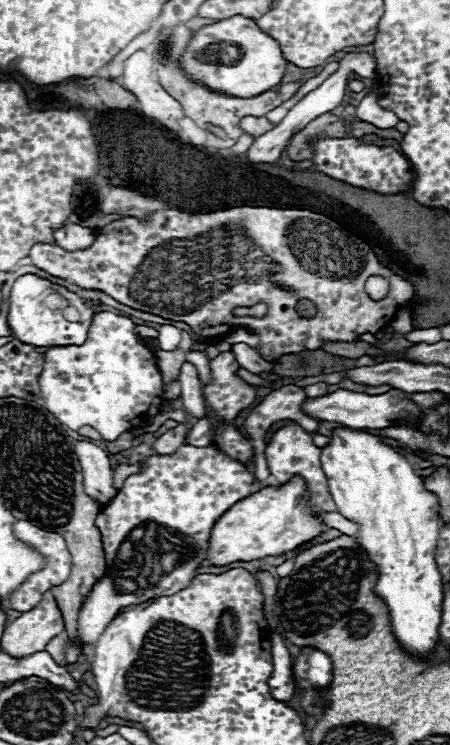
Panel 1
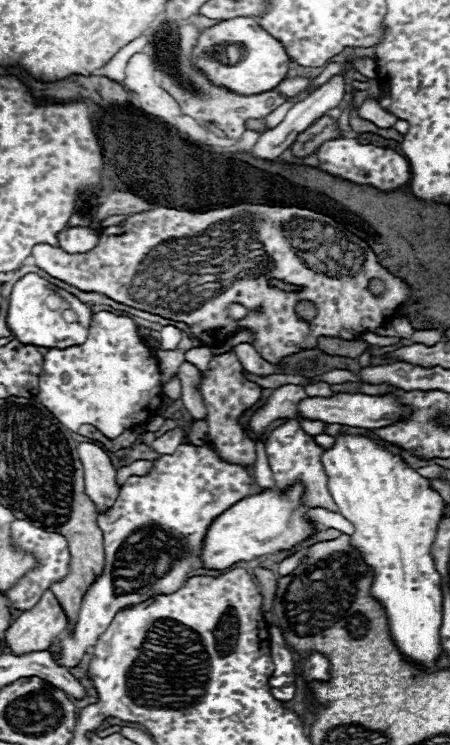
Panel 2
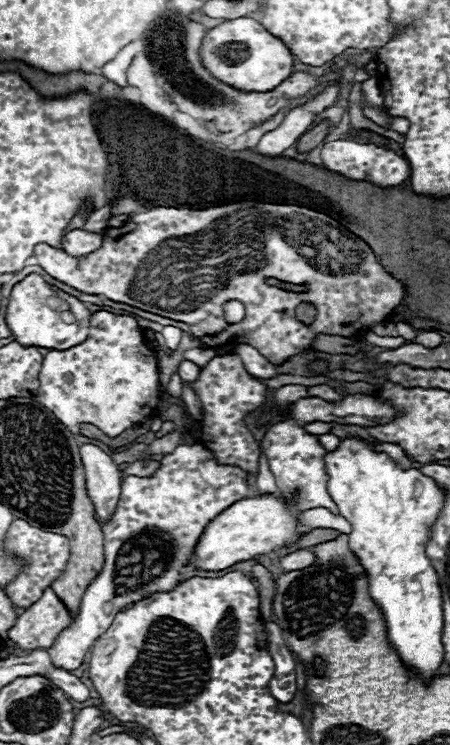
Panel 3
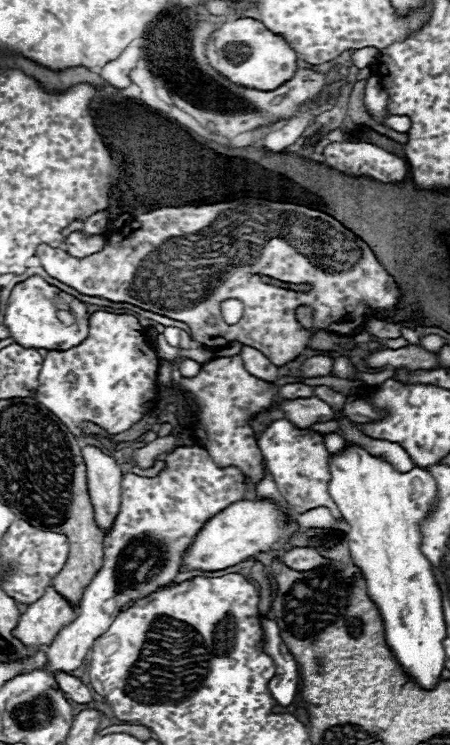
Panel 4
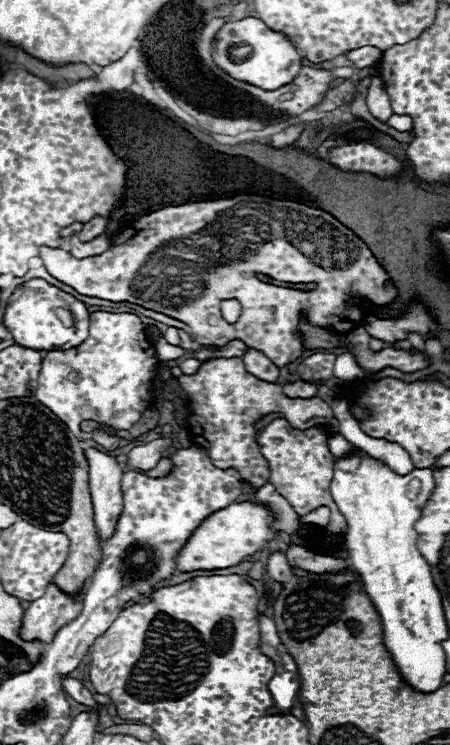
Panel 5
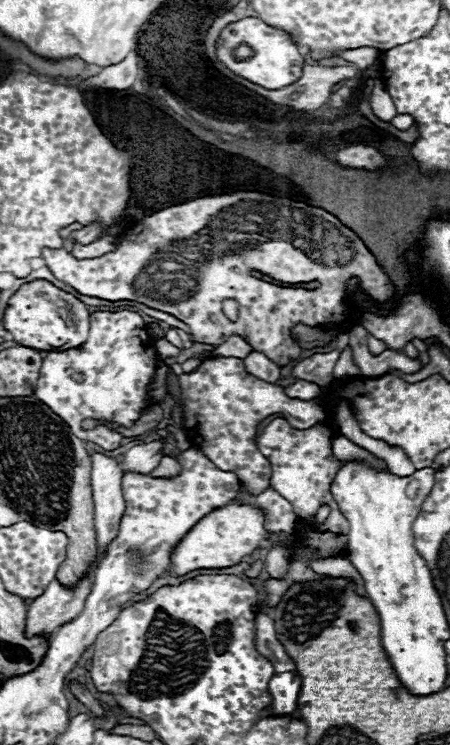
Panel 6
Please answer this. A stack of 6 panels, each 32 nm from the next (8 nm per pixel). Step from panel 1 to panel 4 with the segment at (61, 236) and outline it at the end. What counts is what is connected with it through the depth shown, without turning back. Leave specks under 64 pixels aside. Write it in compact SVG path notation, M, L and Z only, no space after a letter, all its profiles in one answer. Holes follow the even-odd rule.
M76 230L76 232L72 232L72 234L66 236L64 246L66 246L66 252L68 252L70 256L82 258L82 256L90 256L90 254L102 250L102 246L104 246L104 236L102 236L102 234L100 234L100 236L98 236L98 234L86 236L84 232Z

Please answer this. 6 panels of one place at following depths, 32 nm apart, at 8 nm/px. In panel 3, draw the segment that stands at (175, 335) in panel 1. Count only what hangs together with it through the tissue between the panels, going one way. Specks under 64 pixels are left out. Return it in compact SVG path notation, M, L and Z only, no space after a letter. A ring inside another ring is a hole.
M164 326L162 336L164 336L164 344L166 344L166 348L176 350L176 346L178 346L180 342L180 334L182 334L182 330L180 330L180 328L174 328L174 326Z

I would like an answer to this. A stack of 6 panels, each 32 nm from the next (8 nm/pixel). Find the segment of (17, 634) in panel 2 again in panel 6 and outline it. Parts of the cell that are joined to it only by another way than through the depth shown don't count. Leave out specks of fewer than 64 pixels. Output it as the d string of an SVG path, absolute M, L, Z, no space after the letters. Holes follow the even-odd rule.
M98 564L92 568L90 576L84 578L72 590L68 590L68 588L60 586L56 580L52 580L48 584L46 592L30 602L28 612L26 612L24 636L26 638L44 636L50 640L62 624L68 624L70 620L74 620L84 608L84 600L94 582L96 568L98 568Z

